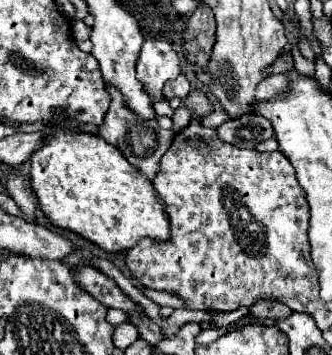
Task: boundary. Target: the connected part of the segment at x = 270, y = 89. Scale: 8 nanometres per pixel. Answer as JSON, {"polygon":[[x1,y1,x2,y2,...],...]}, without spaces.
{"polygon":[[285,73,271,75,269,79,265,79,259,85,259,91,255,93,255,97,257,97,257,101,271,101,277,95,283,95,283,91,287,91,287,89,289,89,289,83,287,83,287,75]]}

